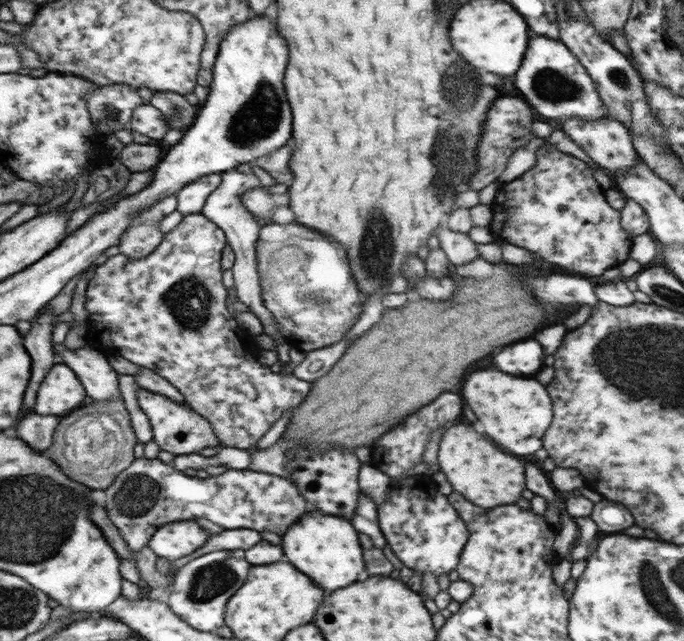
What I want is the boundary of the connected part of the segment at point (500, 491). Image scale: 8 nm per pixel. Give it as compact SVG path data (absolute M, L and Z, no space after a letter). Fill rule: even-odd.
M455 424L447 428L439 438L437 448L437 462L439 470L445 474L451 488L473 504L481 508L493 508L501 504L513 504L521 494L523 486L523 464L519 468L519 460L499 452L483 434L475 432L471 426Z

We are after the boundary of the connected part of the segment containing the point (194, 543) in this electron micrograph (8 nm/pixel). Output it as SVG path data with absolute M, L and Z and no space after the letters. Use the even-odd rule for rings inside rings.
M179 520L163 525L151 538L148 548L165 560L179 560L199 551L211 534L194 520Z

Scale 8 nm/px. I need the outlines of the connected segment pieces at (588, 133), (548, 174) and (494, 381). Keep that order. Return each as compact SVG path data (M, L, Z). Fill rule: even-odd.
M568 119L561 123L559 128L573 141L581 150L593 159L597 165L609 174L613 172L627 172L637 166L640 156L635 152L632 138L627 128L613 119L602 119L597 121L581 121L580 119Z
M542 147L534 152L535 164L512 182L500 184L489 204L491 220L487 227L501 240L523 247L549 264L557 264L565 270L573 270L585 276L599 276L603 270L619 266L630 255L631 236L619 226L619 212L607 206L601 198L601 190L587 176L587 164L567 153Z
M479 370L467 376L467 384L463 384L461 388L461 398L465 400L465 404L471 408L471 412L477 416L477 420L483 426L483 432L487 436L491 436L491 440L495 440L495 444L499 444L503 450L525 456L525 454L533 454L535 450L541 448L541 436L547 430L547 426L553 420L553 412L551 412L551 398L545 392L543 384L535 382L535 380L525 380L525 378L513 378L507 376L503 372L497 370Z

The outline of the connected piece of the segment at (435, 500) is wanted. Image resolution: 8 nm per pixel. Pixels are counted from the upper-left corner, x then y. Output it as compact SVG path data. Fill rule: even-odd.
M408 477L405 481L394 483L394 487L387 492L385 500L376 506L376 509L377 522L383 537L387 540L386 544L389 545L395 558L399 559L406 568L423 574L429 572L435 577L455 571L462 548L467 543L470 533L458 512L445 500L445 496L435 496L435 492L431 492L431 489L421 489L411 477Z

